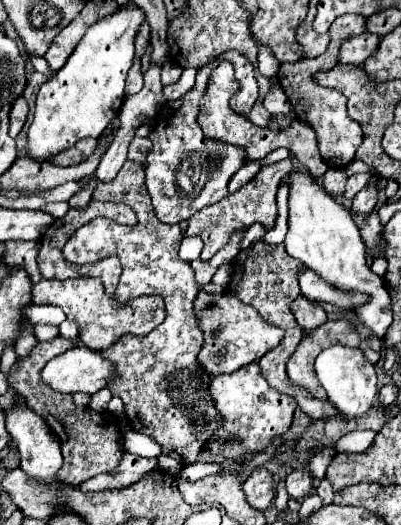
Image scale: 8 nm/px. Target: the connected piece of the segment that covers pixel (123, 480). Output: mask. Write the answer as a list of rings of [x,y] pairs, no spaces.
[[[125,452],[120,465],[112,473],[102,473],[94,479],[88,479],[80,485],[80,491],[108,491],[108,489],[124,489],[140,481],[148,471],[158,467],[158,459],[146,459]]]

